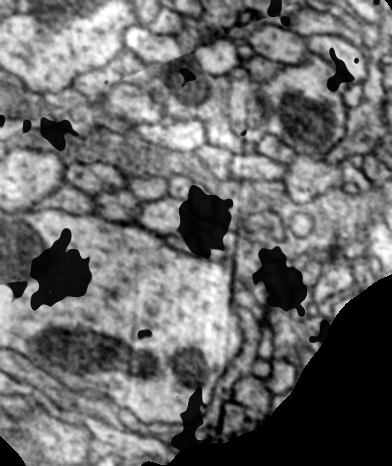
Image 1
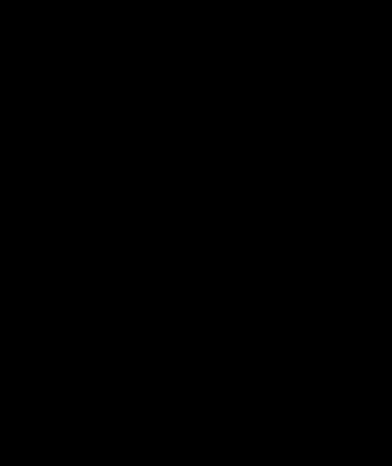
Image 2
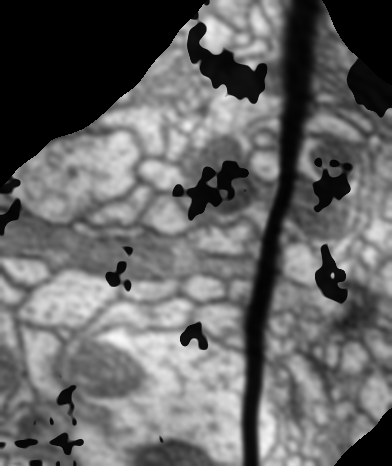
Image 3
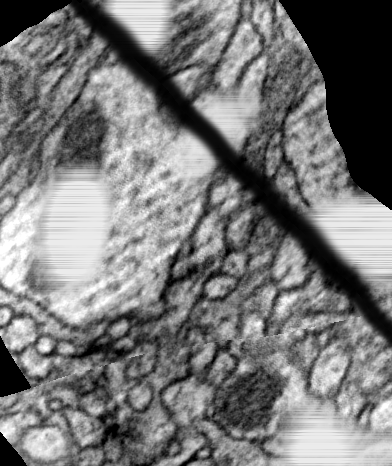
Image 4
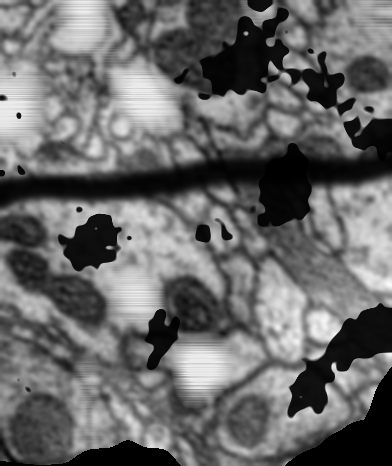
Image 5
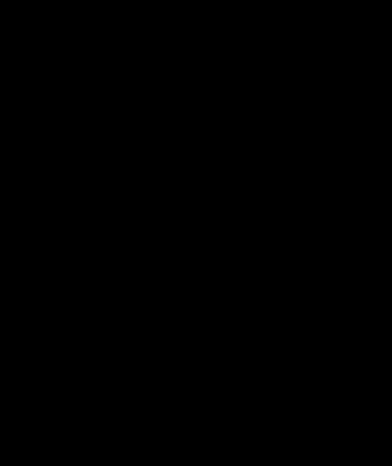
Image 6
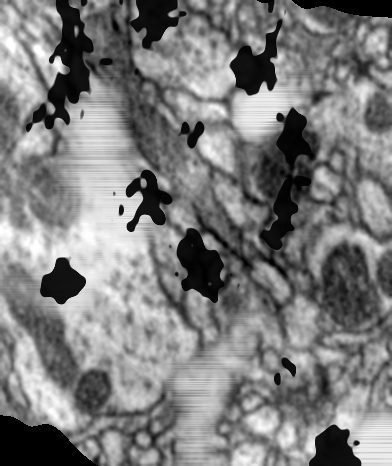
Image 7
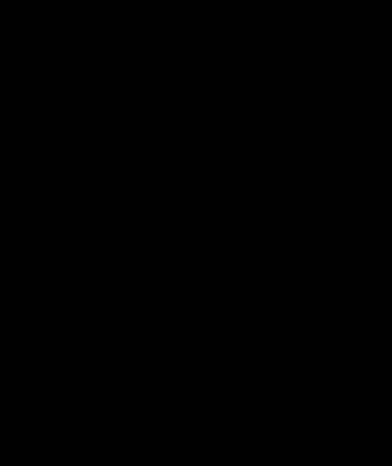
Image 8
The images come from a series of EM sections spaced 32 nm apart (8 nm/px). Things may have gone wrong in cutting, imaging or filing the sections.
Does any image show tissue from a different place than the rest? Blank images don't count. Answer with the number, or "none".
none

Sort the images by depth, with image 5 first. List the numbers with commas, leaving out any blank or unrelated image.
5, 3, 7, 4, 1

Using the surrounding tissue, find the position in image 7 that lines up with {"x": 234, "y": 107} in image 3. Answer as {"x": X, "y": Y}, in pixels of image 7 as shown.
{"x": 337, "y": 115}

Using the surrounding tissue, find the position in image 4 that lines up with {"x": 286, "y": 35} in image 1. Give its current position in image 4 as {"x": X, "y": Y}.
{"x": 336, "y": 382}

